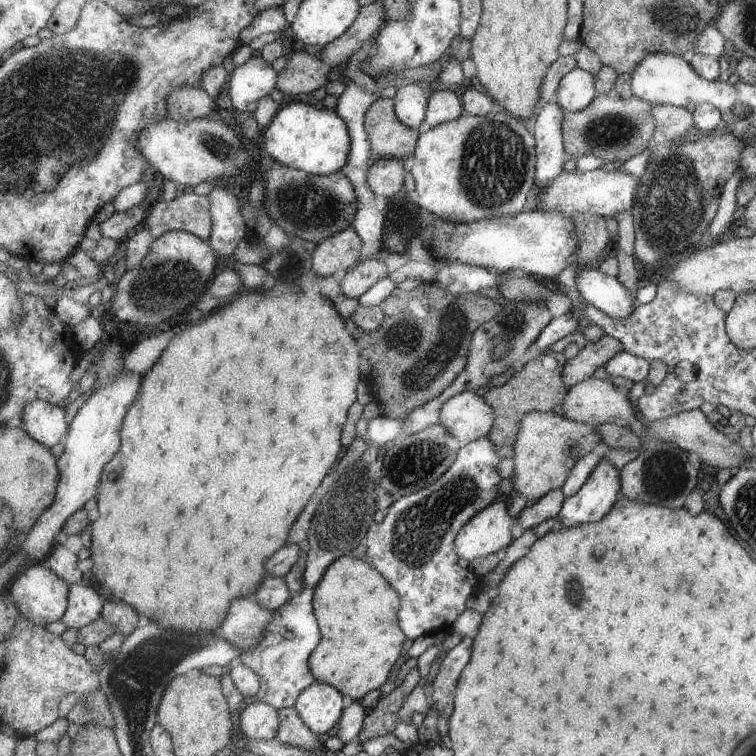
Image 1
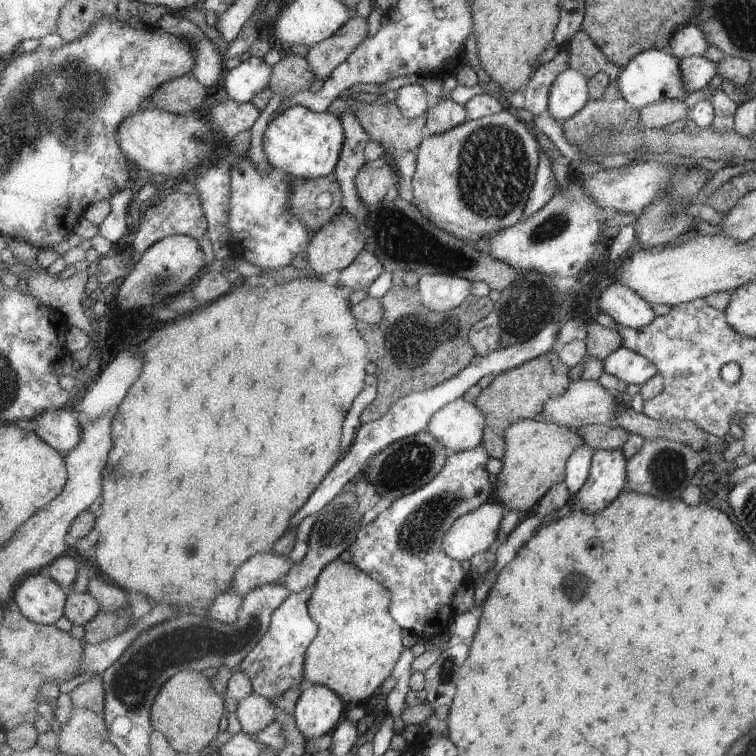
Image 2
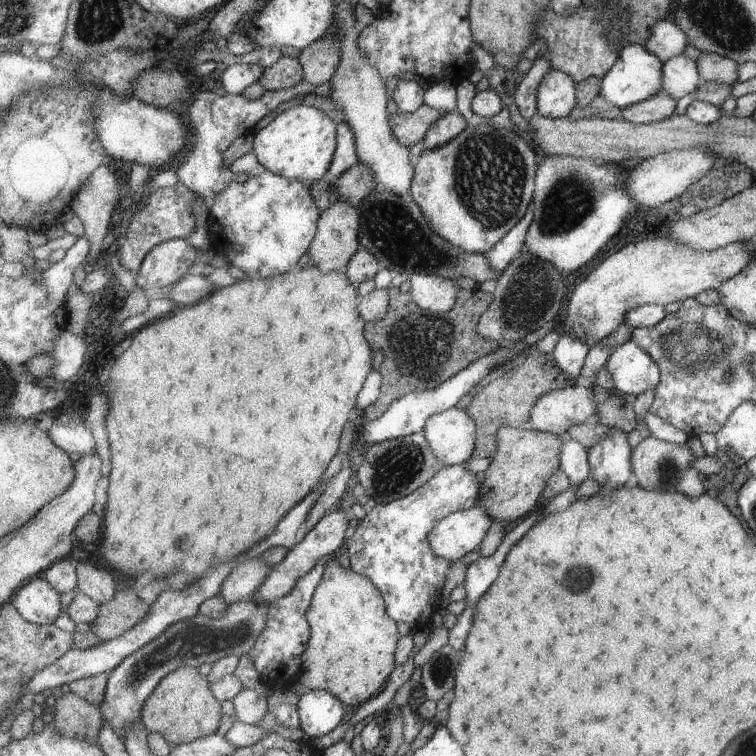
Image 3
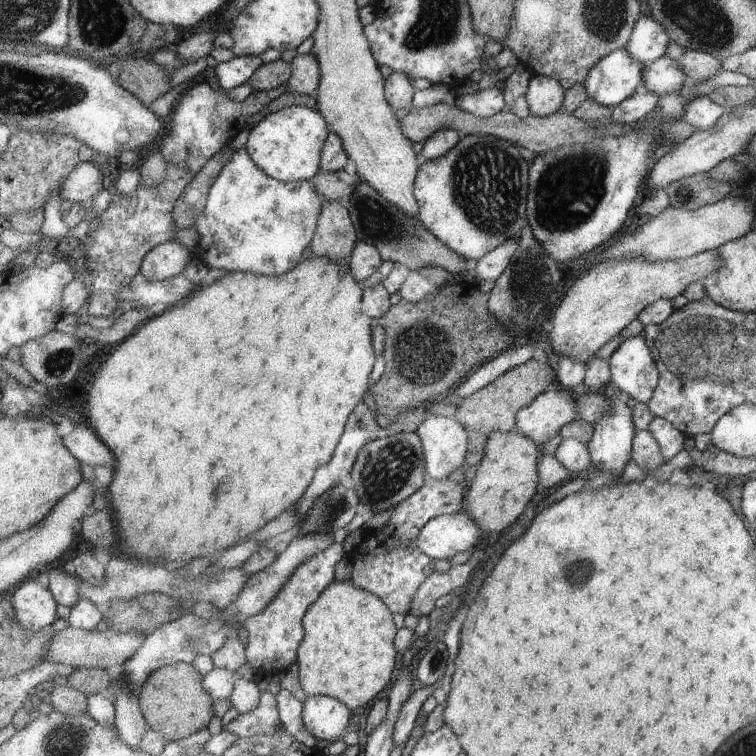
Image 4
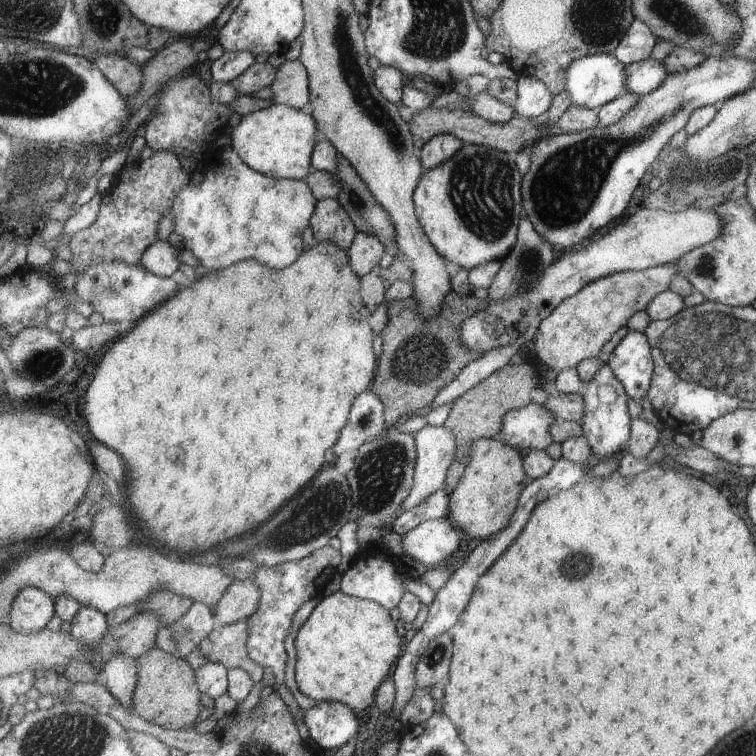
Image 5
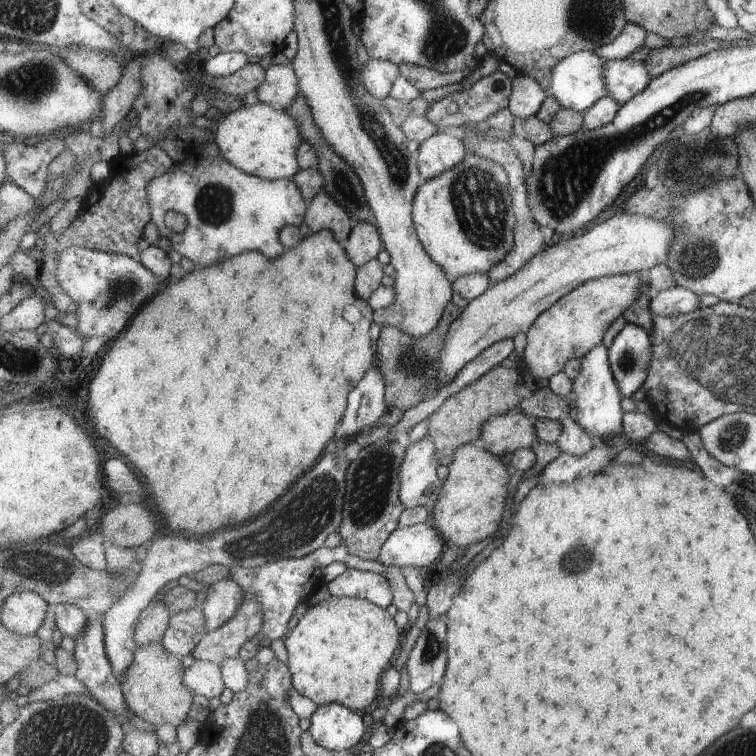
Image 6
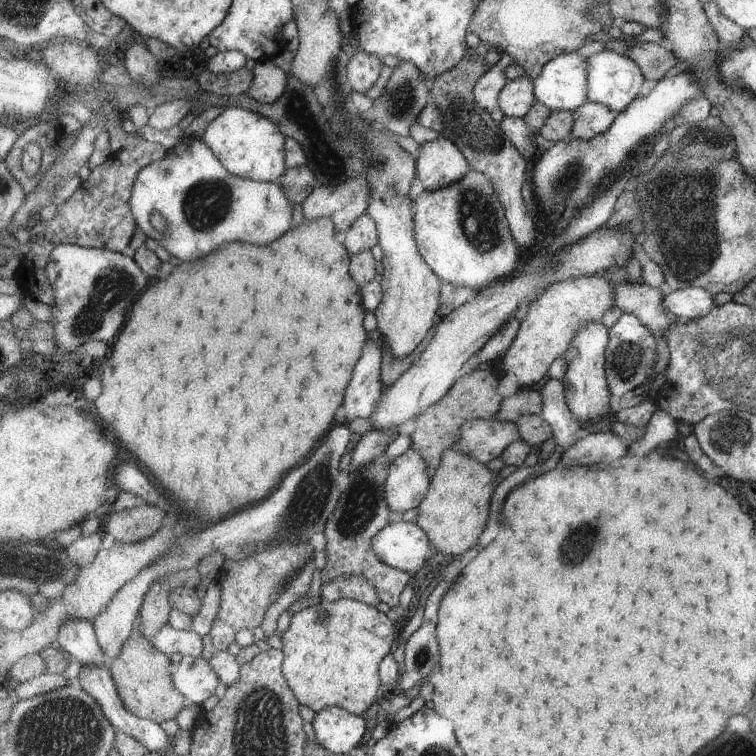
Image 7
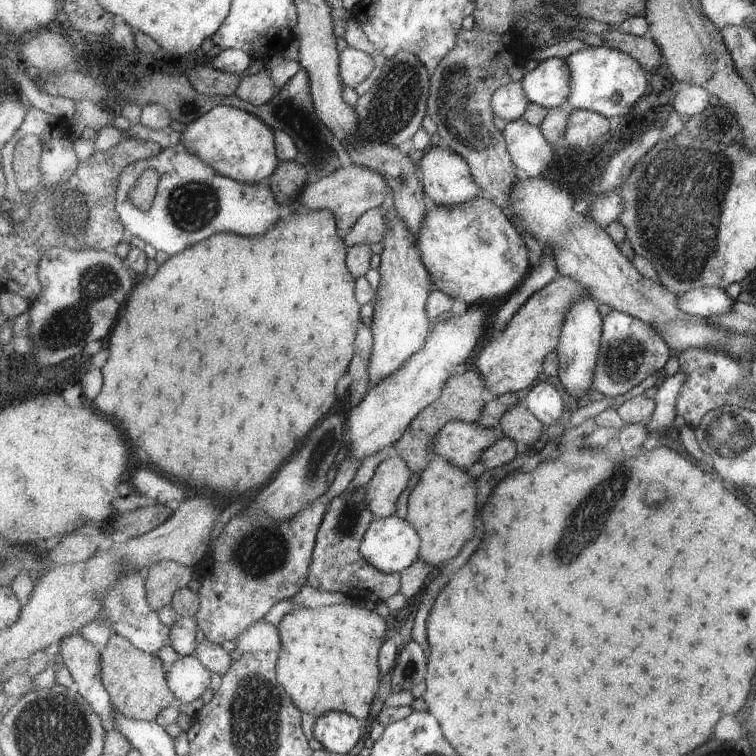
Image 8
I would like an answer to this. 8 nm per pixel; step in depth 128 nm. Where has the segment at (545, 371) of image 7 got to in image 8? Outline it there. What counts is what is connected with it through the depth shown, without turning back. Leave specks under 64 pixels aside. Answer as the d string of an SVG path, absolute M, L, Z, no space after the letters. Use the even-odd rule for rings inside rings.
M562 275L537 294L533 294L531 300L527 300L513 316L513 320L505 326L501 336L493 335L478 355L473 354L471 367L479 370L490 392L499 397L510 392L527 390L533 382L538 382L537 378L544 374L547 356L559 348L567 312L581 296L592 295L581 282L571 276Z

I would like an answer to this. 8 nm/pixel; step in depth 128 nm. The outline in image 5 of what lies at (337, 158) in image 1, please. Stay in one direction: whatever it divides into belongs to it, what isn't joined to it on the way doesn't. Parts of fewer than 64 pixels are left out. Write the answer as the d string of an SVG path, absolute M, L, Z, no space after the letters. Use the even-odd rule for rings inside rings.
M275 103L243 116L242 121L234 129L229 128L231 144L243 162L247 162L253 170L276 179L297 179L305 181L314 171L312 166L315 152L315 134L318 123L312 114L305 114L293 106Z

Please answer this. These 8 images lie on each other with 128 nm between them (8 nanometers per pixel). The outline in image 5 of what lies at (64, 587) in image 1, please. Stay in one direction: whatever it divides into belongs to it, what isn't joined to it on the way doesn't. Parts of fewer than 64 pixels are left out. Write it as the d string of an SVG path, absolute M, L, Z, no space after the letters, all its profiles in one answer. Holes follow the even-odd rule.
M29 586L29 588L23 588L14 600L11 611L11 627L26 635L35 634L47 628L55 615L57 615L56 600L45 590Z

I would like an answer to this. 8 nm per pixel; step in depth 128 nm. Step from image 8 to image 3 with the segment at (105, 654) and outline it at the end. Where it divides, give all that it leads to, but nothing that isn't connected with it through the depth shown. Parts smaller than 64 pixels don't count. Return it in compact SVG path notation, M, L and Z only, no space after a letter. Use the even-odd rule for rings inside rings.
M195 667L178 668L166 676L143 706L144 725L150 732L161 733L172 745L191 744L217 732L223 718L221 701L211 690L210 679Z

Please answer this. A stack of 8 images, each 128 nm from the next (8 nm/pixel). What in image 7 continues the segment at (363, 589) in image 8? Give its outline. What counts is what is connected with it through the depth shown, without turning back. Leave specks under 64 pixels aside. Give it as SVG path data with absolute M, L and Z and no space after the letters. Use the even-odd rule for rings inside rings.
M379 456L367 466L349 472L348 487L342 492L338 507L325 528L327 562L322 570L324 582L331 582L341 576L363 576L375 584L383 602L389 606L399 606L399 596L407 588L412 574L385 564L373 548L373 538L396 519L385 498L385 482L389 478L389 468L391 460Z

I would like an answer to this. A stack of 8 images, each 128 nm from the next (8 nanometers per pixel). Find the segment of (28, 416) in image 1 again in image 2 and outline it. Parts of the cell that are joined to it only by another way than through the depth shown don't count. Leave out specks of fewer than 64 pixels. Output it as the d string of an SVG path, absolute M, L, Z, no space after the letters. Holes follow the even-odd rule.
M67 406L67 410L43 412L39 418L35 418L35 422L37 422L35 434L63 454L77 448L83 440L83 425L74 406L71 408Z

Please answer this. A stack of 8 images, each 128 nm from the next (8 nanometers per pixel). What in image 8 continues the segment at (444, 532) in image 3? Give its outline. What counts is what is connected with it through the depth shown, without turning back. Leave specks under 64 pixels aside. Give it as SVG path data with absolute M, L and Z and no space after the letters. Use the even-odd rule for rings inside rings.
M397 515L389 518L375 517L367 534L363 537L361 551L367 558L367 562L371 562L377 570L391 574L403 572L405 568L409 568L411 564L421 559L421 545L418 530L415 530L415 526L407 519L399 518Z

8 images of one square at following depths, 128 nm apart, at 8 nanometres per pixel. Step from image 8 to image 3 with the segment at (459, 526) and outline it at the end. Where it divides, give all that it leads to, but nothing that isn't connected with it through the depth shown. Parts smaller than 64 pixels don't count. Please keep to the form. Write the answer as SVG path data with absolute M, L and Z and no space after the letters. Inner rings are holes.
M601 422L581 423L572 426L567 436L561 437L551 432L541 432L537 428L502 426L498 430L497 442L499 450L492 458L489 470L485 472L484 482L481 484L480 503L487 508L493 520L497 522L515 522L531 514L541 503L542 494L551 476L561 470L561 451L566 438L575 439L588 449L597 446L609 432L611 427Z

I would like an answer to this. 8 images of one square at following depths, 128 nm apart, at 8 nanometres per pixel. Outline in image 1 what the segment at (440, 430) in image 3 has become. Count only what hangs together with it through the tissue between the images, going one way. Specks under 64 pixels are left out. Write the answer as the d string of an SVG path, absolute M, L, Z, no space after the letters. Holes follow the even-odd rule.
M471 390L447 400L441 409L440 424L466 443L488 437L495 417L493 406Z

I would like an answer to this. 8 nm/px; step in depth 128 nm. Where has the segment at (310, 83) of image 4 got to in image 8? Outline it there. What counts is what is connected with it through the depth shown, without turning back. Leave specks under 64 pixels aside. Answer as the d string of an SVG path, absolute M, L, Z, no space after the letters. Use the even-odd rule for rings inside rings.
M263 68L263 71L256 75L243 76L236 96L253 105L269 103L279 91L276 90L270 73Z

